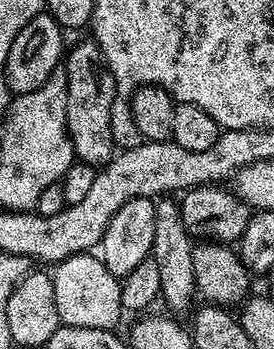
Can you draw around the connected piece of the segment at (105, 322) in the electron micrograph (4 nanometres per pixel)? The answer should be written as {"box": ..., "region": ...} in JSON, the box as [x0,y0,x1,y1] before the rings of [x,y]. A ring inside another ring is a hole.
{"box":[52,252,124,330],"region":[[[93,252],[72,255],[53,266],[52,276],[56,287],[56,311],[62,325],[113,330],[114,324],[124,317],[121,280],[104,267],[101,256]]]}

